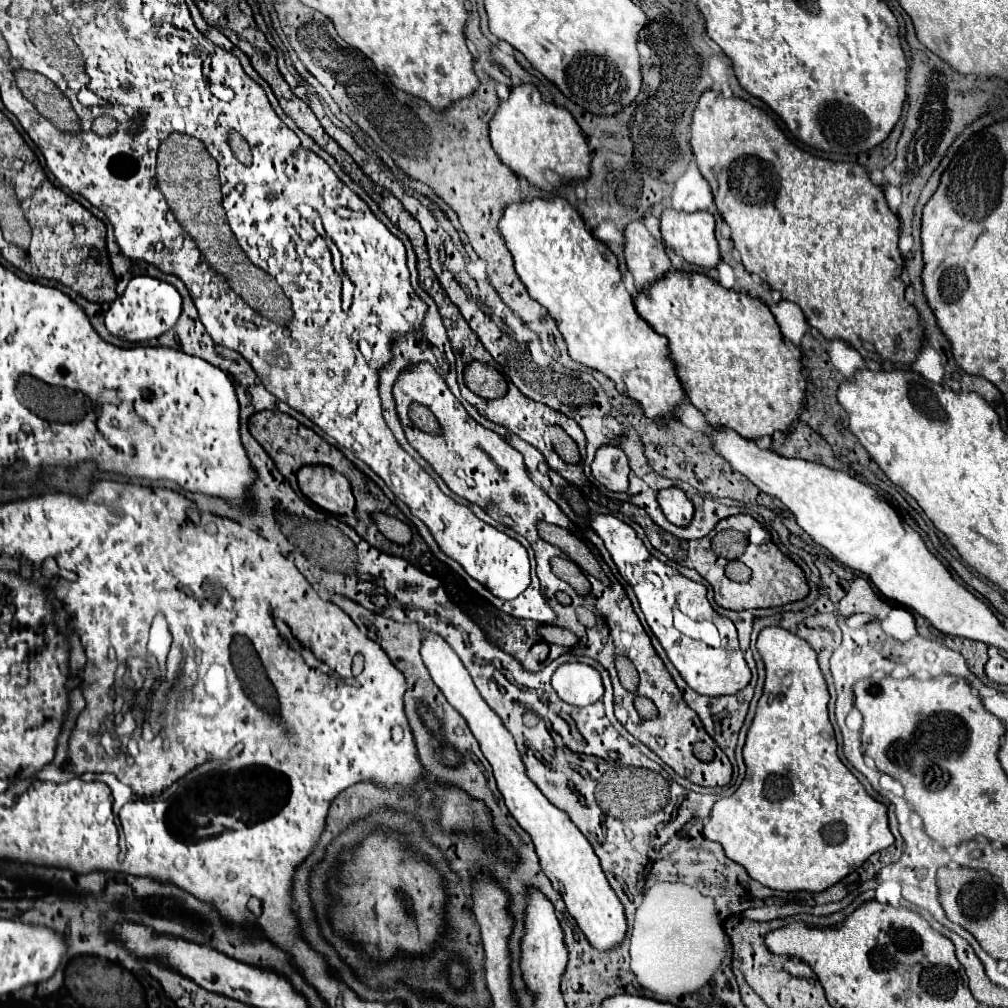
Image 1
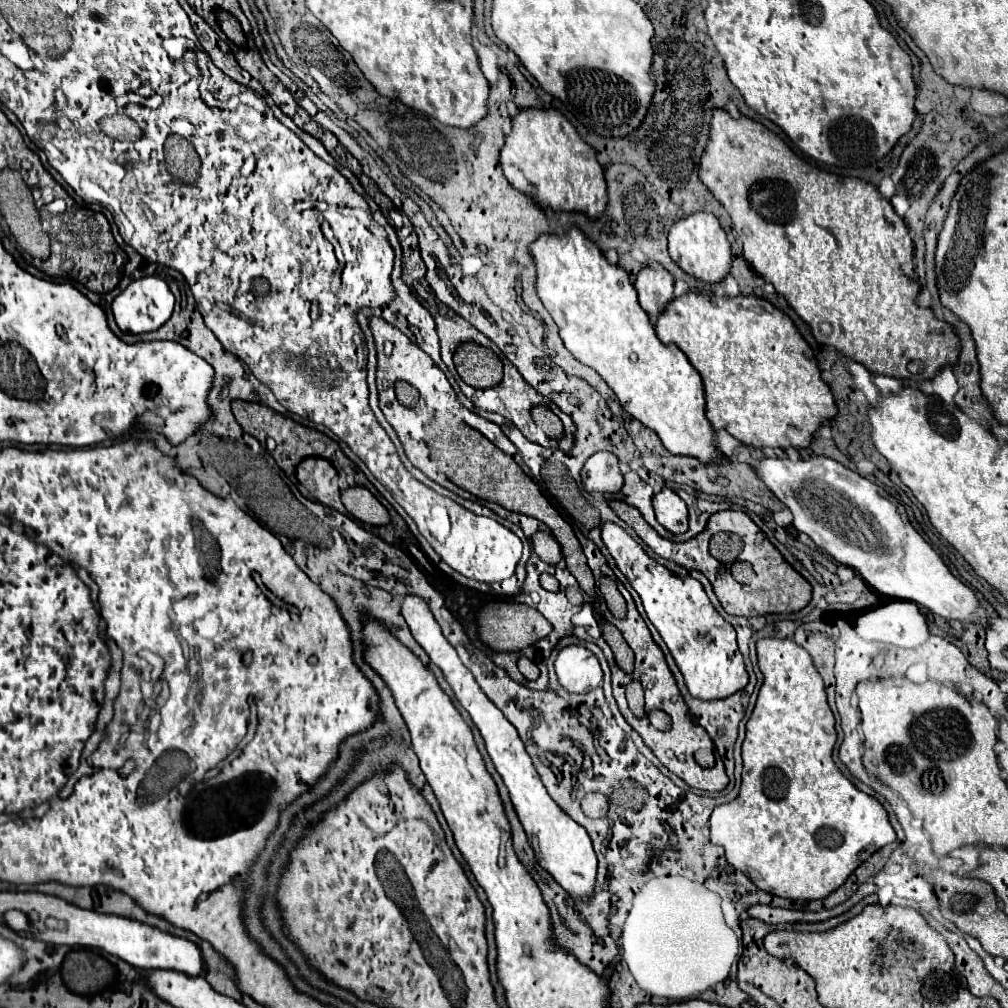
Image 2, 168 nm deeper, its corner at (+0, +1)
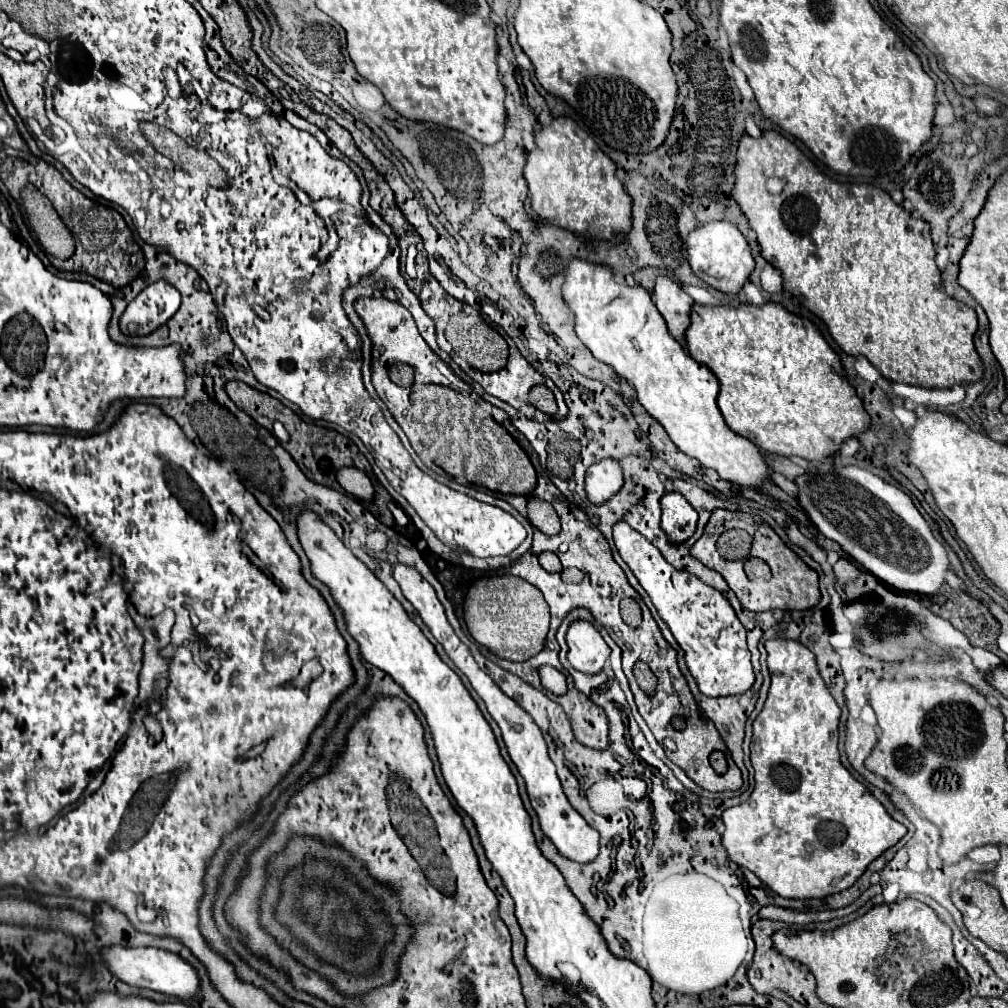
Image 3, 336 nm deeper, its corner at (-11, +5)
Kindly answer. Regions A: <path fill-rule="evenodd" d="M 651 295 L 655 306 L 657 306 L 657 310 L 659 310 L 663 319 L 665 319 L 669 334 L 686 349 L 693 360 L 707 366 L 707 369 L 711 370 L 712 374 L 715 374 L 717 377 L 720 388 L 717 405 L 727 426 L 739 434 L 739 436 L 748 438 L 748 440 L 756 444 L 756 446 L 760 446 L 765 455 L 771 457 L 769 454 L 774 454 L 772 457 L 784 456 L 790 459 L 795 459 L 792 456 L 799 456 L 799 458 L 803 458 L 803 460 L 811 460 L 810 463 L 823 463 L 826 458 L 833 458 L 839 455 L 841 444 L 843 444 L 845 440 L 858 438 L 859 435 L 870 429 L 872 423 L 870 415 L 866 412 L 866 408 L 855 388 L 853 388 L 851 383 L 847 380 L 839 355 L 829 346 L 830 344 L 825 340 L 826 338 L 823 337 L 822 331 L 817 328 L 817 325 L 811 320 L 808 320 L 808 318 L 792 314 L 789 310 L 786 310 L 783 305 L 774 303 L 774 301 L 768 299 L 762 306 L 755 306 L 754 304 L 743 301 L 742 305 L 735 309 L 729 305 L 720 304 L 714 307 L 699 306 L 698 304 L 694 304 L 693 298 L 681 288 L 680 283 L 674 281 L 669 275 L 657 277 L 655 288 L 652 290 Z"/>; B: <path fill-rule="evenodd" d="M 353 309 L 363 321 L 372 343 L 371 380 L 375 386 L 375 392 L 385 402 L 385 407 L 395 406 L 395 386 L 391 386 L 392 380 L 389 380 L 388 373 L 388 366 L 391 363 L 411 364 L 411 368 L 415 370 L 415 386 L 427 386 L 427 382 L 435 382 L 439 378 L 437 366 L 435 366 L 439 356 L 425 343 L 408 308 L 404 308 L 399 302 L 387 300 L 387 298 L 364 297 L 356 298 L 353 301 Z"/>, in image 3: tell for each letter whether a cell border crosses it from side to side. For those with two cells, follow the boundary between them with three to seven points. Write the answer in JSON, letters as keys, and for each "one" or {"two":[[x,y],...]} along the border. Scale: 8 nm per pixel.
{"A":{"two":[[694,304],[690,311],[690,323],[685,331],[686,348]]},"B":"one"}

